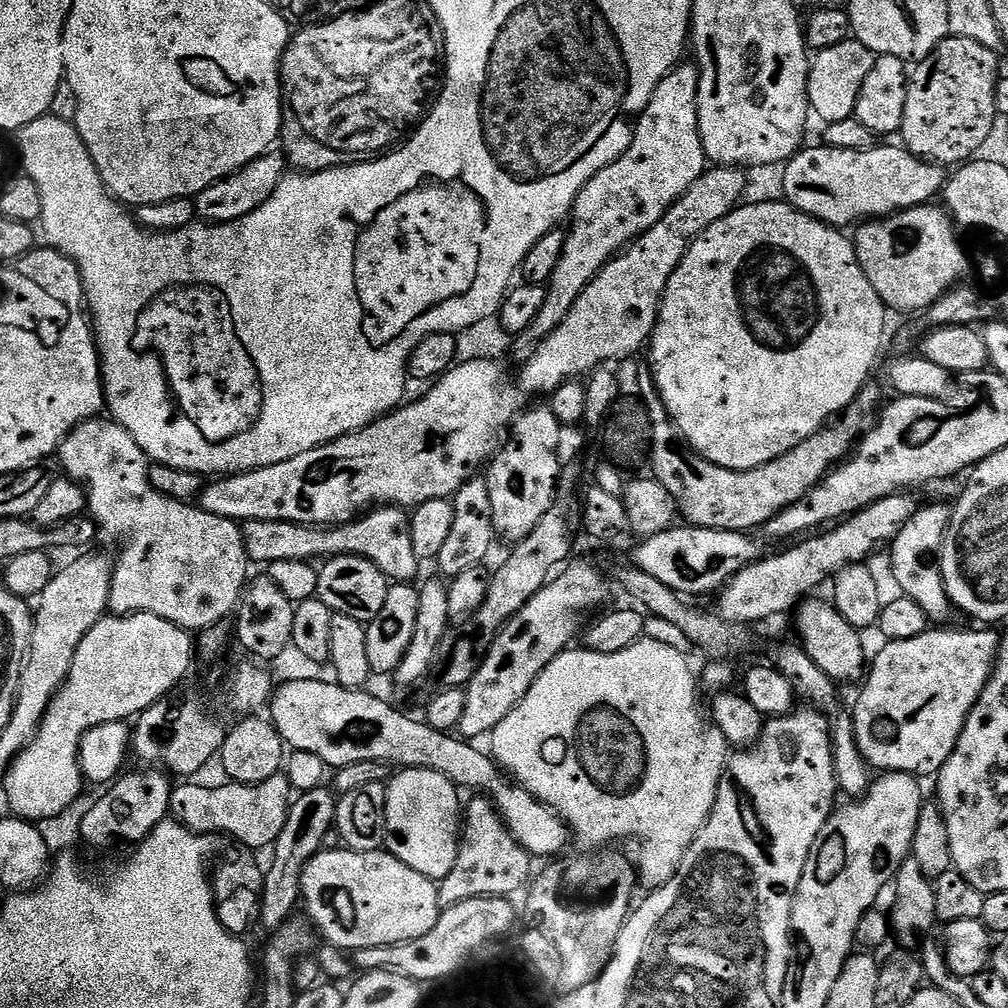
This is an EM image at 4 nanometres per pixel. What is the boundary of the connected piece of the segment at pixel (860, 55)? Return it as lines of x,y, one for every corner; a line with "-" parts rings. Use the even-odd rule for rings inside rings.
849,38
838,42
838,46
819,49
811,57
808,69
808,107
821,116
821,121
833,124
839,120
853,119
856,111
858,90
872,69
872,53
861,40

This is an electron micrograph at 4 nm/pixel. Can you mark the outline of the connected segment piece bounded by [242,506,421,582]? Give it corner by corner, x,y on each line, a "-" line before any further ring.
376,506
335,526
309,526
281,520
278,522
246,520
242,524
244,554
249,561
257,560
260,566
283,560
312,562
315,561
315,556
320,556
319,558
361,556
372,560
374,566
378,566
378,570
382,570
389,581
412,582
415,581
416,571
419,570
421,561
414,554
414,546
410,542
409,519
409,513
399,507

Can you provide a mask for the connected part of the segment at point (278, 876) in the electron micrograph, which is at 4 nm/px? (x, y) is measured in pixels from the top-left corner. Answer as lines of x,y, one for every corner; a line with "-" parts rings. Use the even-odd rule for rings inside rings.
321,786
312,788
309,791
301,792
291,799
286,809
285,822
279,831
276,841
272,845
272,860
270,866
267,865
264,873
264,884
260,891
260,899
258,901
258,920
271,930
281,927
285,921
291,916
295,904
299,903
300,897
300,874
303,872
304,865
308,860
312,859
317,852
321,851
321,842
327,832
331,831
333,822
335,821
336,802
335,795
329,794
327,787

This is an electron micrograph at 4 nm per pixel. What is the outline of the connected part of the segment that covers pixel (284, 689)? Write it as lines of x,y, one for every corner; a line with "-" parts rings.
331,679
328,680
288,680
281,688
279,685
273,691
270,697
270,709
272,708
270,720
280,735
281,741
289,749
306,754
318,754
318,758
322,758
324,765
332,770
344,768
354,763
382,762
382,760
389,760
392,764
400,764
396,766
401,769
429,768
451,780
457,789
473,788
476,791
473,793
487,798
509,834
533,857
552,858
565,851
563,849
564,842
569,840
570,834
564,821
541,800
532,797
521,784
509,779
497,767
487,751
479,752
472,745
475,743
464,738
457,738
455,735
452,737
452,734
448,732
439,732
436,728
431,728
424,723
423,719
416,717
415,720
414,717
407,716
406,713
399,712
396,708
391,708
386,701
371,696
368,690
344,688
341,684
337,684

